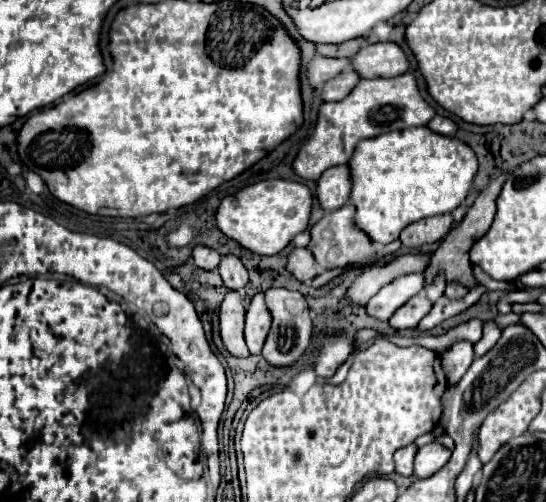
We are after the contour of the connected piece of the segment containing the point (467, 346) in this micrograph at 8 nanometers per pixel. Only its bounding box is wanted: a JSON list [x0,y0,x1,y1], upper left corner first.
[441,342,473,384]

